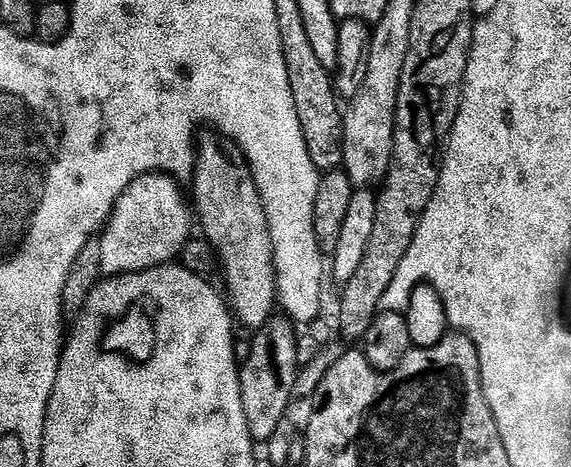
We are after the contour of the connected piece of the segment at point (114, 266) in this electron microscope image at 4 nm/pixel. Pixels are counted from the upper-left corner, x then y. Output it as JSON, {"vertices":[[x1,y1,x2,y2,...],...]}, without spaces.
{"vertices":[[146,174,131,181,116,197,113,211,100,233,101,268,106,277,142,272,178,259,181,247,189,240,189,227,192,224,194,227,195,220,176,183,178,181,169,174]]}

